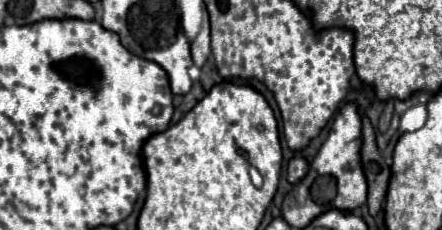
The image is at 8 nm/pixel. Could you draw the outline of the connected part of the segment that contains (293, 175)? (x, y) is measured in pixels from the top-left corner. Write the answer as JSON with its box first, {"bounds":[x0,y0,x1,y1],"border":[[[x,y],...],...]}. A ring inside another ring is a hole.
{"bounds":[288,158,308,184],"border":[[[292,158],[288,164],[288,182],[294,184],[294,182],[302,180],[306,170],[308,170],[308,164],[302,158]]]}

